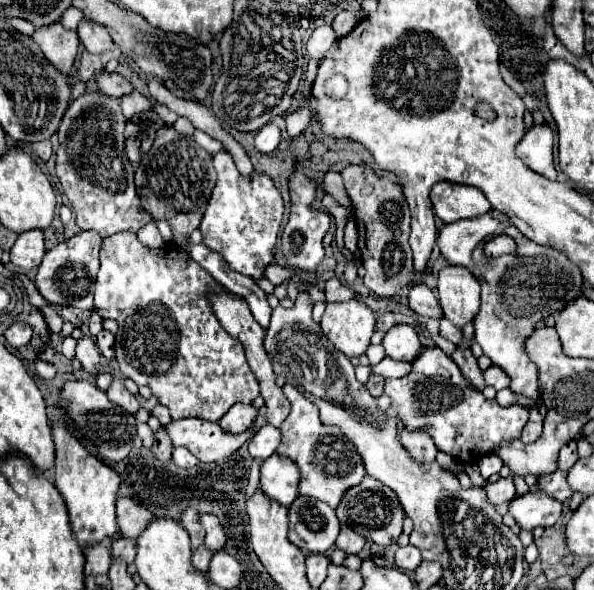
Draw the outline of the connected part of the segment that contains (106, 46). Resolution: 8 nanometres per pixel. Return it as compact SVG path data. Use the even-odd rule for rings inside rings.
M82 19L78 23L78 37L80 37L80 43L84 45L84 49L90 53L96 53L96 55L104 55L104 53L112 51L112 47L114 47L114 41L110 39L106 27L100 23L88 21L88 19Z

